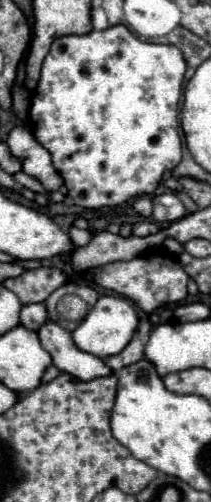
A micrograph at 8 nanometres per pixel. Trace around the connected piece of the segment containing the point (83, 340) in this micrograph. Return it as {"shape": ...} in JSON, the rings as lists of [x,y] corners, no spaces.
{"shape":[[[101,296],[73,332],[73,342],[77,344],[77,348],[83,352],[89,352],[93,356],[99,356],[99,358],[119,354],[131,342],[131,338],[137,330],[137,322],[139,322],[137,312],[131,304],[133,304],[131,300],[121,298],[121,296]]]}

